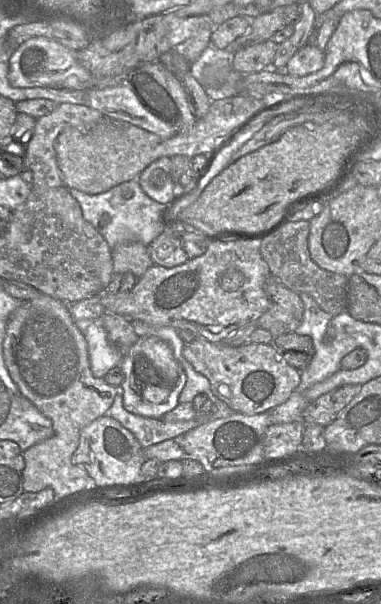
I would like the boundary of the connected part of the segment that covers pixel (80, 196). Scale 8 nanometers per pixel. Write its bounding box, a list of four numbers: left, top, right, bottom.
[68,177,164,249]

